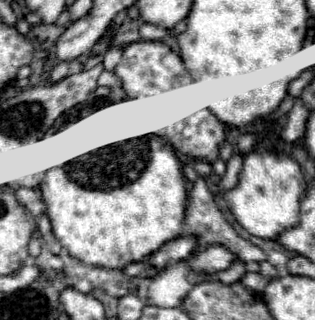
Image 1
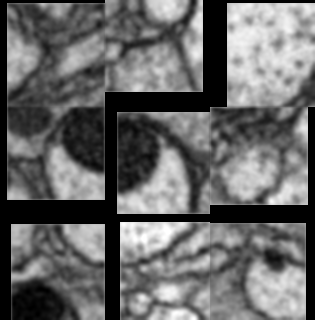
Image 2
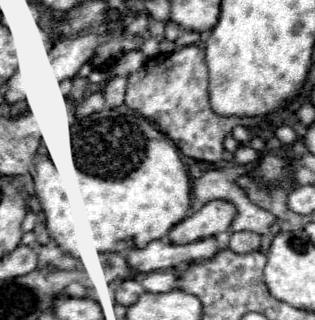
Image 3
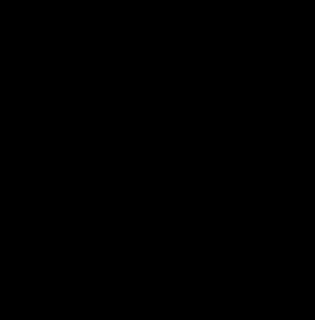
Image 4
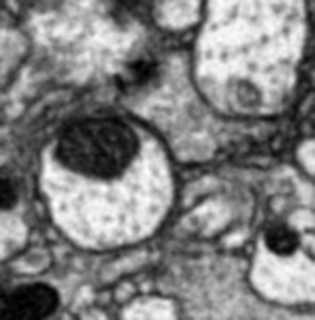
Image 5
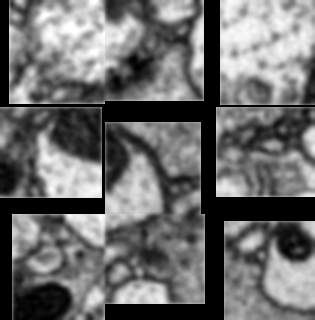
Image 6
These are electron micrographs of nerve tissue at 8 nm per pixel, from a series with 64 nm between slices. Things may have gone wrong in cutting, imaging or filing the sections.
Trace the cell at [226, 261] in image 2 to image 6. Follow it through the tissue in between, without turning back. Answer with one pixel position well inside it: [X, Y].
[256, 239]

